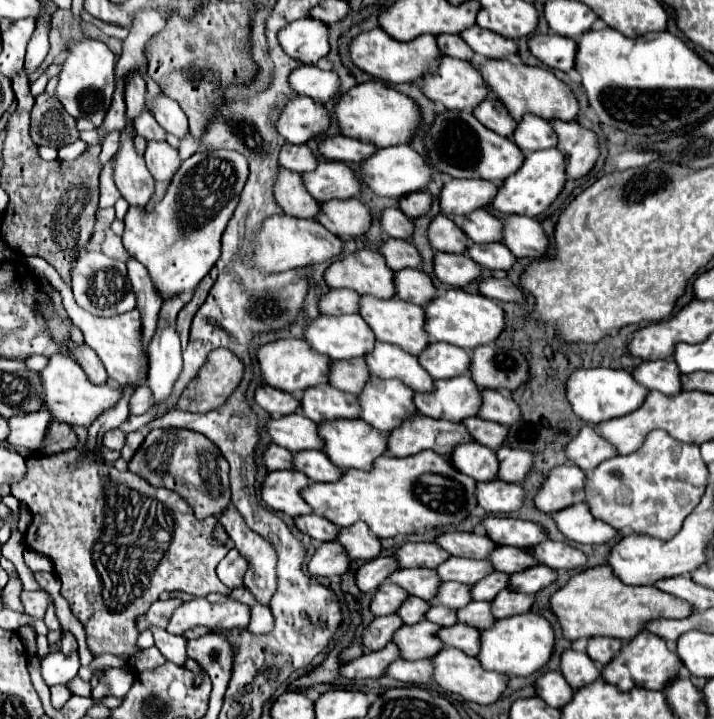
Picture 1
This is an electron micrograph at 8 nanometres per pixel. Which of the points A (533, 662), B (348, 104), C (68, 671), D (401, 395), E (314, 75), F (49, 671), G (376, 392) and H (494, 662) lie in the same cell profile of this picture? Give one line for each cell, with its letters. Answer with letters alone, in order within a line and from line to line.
A H
B
C F
D G
E

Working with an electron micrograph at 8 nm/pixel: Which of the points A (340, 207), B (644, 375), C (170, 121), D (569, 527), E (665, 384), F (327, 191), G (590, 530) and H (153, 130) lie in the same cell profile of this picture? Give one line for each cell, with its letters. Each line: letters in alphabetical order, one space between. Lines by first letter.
A
B E
C
D G
F
H

